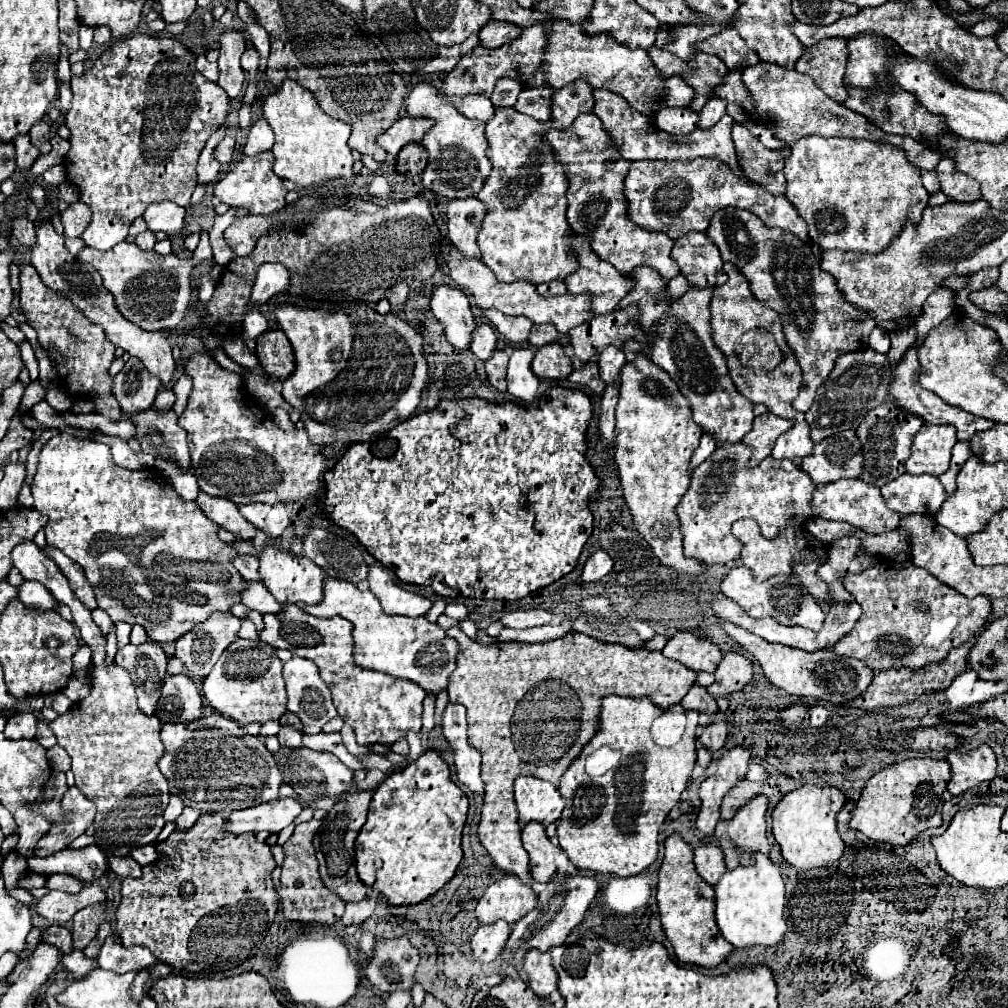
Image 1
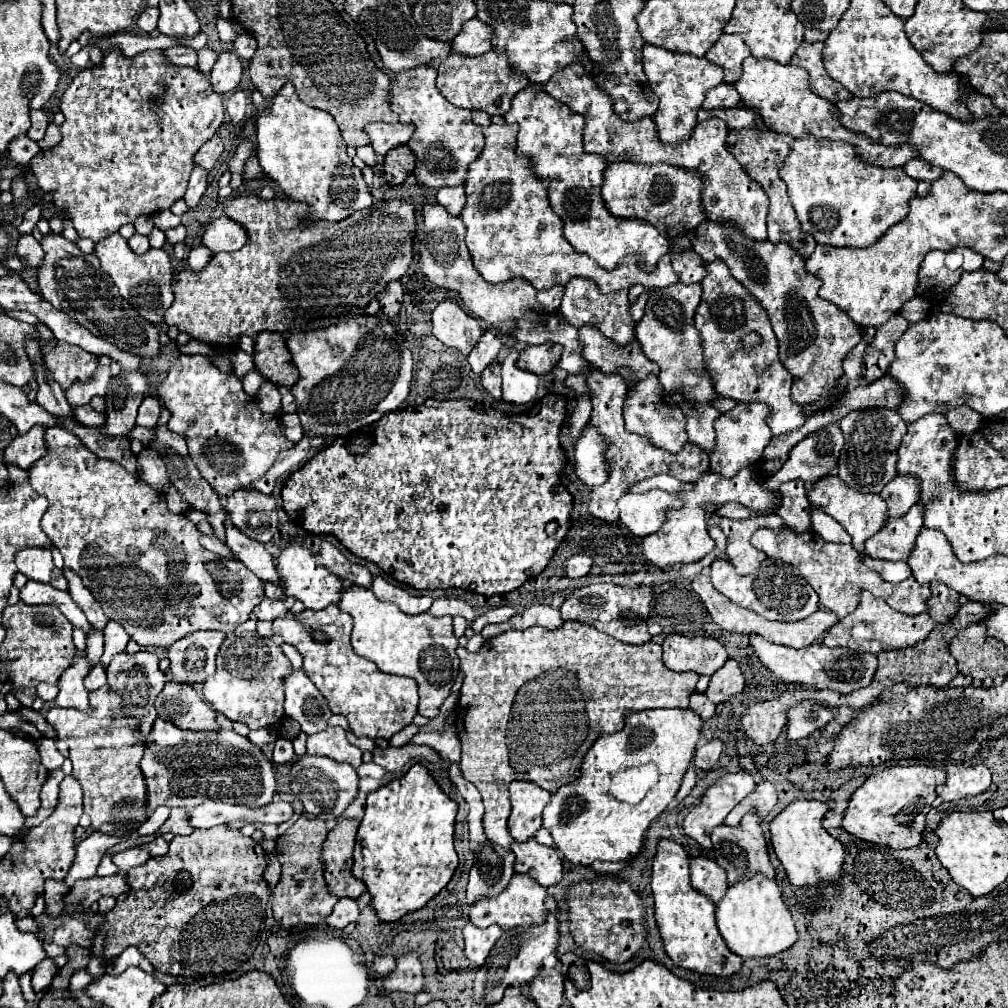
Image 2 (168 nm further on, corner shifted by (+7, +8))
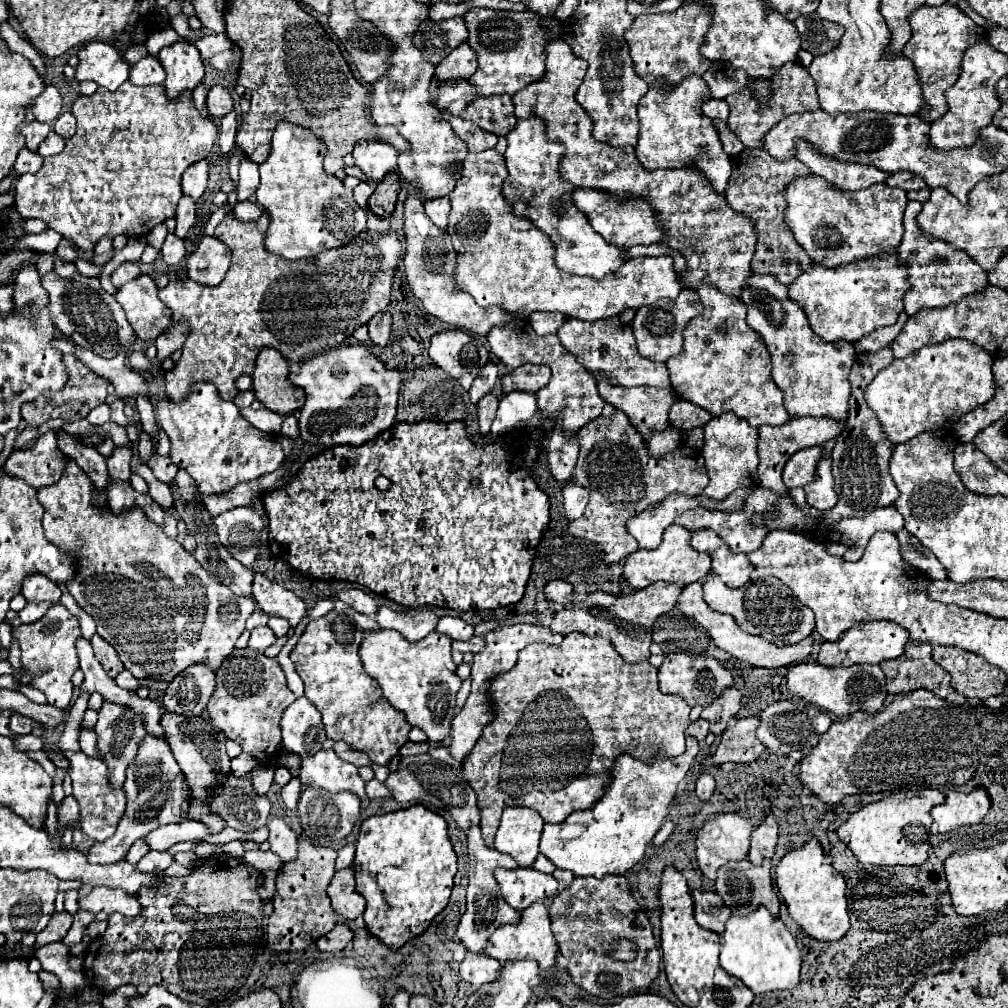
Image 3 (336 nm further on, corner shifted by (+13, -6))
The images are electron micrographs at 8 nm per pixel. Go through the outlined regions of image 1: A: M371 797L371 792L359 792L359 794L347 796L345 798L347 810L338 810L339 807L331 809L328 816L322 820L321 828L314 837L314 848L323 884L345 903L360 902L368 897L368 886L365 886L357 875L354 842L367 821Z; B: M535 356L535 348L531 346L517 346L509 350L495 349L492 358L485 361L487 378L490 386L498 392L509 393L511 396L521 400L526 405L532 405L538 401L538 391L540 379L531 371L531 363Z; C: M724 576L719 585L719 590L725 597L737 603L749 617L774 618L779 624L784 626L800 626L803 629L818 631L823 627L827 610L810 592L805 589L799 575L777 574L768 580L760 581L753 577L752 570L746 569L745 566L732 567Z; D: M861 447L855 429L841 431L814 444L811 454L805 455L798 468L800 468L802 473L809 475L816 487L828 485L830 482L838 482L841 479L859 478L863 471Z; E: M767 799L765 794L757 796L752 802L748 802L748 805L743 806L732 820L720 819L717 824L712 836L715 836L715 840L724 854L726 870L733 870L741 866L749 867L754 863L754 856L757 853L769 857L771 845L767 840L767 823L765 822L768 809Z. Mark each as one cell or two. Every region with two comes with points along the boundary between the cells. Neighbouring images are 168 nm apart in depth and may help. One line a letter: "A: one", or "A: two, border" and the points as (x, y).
A: one
B: two, border (510, 352), (505, 375), (506, 392)
C: one
D: one
E: one

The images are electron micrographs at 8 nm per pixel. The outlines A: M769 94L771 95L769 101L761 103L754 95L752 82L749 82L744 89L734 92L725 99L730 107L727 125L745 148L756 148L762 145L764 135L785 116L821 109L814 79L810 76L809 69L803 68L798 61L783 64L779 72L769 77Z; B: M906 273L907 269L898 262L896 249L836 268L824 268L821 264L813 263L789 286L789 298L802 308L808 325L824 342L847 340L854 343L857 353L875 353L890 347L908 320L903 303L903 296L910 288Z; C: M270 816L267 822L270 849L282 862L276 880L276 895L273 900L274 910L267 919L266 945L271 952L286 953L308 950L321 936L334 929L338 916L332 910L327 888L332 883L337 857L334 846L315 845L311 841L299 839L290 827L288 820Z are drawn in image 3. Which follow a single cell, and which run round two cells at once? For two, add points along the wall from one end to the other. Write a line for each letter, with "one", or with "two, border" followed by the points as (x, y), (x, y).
A: one
B: two, border (903, 311), (897, 316), (893, 324), (876, 328), (854, 343)
C: two, border (299, 839), (296, 857), (283, 865)

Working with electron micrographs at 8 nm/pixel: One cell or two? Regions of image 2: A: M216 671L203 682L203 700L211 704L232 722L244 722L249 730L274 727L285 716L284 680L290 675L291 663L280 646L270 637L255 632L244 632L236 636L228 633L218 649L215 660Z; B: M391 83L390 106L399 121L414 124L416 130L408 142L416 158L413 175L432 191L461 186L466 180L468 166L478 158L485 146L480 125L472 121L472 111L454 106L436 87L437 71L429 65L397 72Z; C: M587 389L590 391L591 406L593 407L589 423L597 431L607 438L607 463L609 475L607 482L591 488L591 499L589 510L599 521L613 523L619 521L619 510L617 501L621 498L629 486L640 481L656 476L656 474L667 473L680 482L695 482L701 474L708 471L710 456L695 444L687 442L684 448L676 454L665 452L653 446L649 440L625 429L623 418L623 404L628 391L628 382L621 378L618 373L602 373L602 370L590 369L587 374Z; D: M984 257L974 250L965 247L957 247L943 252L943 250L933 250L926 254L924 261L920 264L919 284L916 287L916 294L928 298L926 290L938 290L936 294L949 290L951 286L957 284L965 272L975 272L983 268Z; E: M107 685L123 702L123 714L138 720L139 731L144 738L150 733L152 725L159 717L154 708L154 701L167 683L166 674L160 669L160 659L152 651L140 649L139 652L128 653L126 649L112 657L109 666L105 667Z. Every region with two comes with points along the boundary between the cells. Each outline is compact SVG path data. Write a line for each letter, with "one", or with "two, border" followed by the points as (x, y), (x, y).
A: one
B: one
C: one
D: one
E: one

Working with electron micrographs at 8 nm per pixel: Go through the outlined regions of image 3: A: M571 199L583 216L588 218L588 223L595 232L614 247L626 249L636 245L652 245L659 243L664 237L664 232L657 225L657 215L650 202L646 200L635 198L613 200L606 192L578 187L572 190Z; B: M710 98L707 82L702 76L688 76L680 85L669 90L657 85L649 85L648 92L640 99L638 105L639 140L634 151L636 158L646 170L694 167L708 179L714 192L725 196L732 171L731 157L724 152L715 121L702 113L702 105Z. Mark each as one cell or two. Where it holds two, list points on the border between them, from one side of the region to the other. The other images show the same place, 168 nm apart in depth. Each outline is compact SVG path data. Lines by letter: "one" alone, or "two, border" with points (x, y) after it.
A: one
B: one

